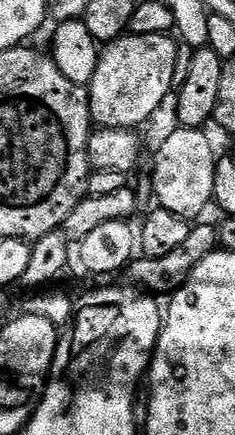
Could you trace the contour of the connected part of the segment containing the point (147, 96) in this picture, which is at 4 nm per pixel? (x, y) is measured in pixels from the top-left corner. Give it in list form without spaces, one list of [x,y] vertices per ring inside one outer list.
[[[129,33],[116,37],[108,42],[97,54],[97,66],[94,75],[89,80],[87,92],[89,94],[89,116],[98,126],[107,129],[132,129],[136,130],[137,125],[149,121],[153,112],[165,101],[165,96],[170,96],[172,75],[175,70],[175,59],[178,42],[168,33],[163,35],[135,35]]]

